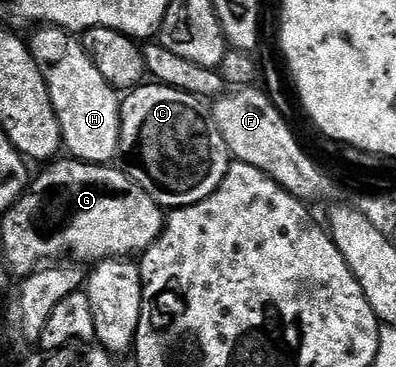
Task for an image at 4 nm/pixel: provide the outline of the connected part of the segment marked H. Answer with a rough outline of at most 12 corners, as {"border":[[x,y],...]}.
{"border":[[67,29],[27,44],[70,158],[109,165],[121,103]]}

